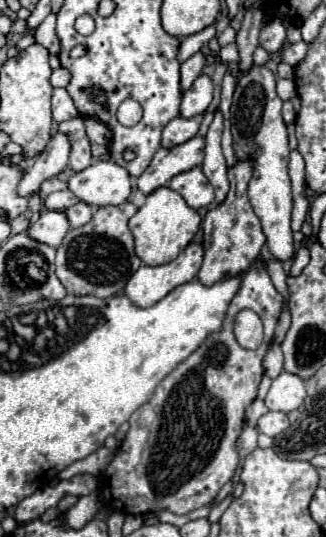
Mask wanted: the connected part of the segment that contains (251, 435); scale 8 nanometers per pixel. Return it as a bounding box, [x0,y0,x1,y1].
[237,426,257,458]

